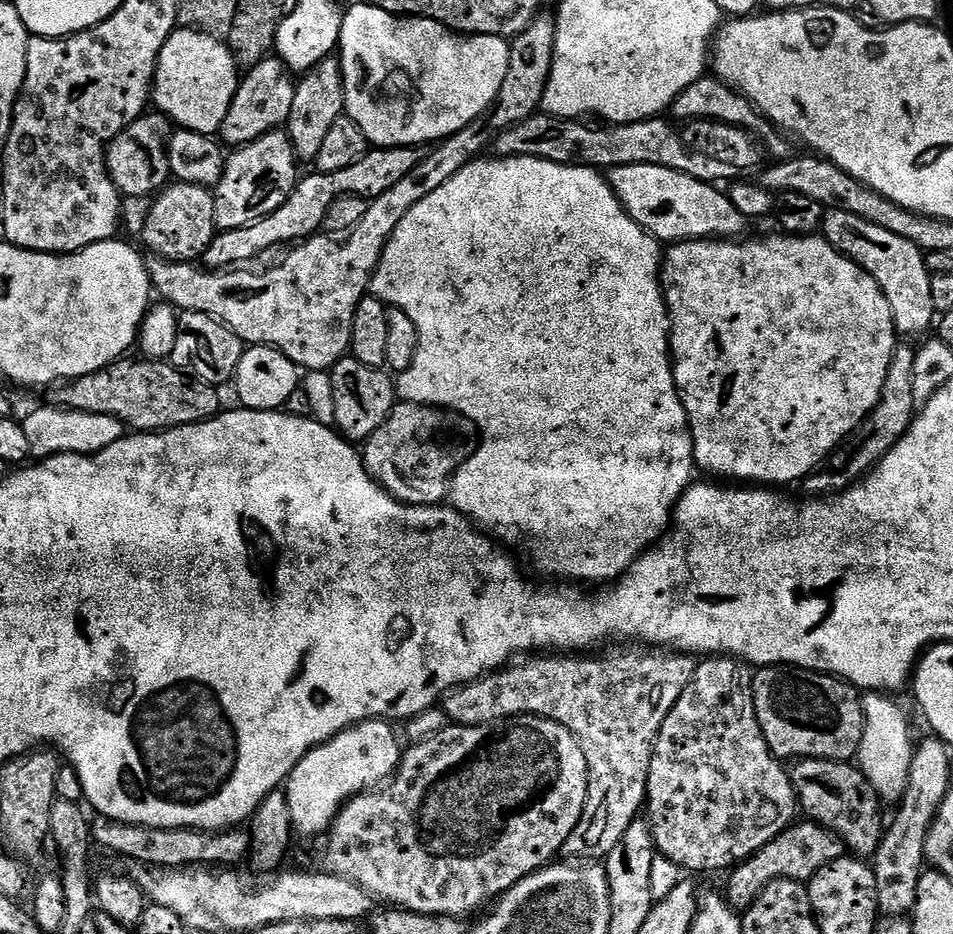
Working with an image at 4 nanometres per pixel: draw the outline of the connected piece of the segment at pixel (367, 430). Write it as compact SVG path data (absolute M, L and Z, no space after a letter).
M351 358L339 360L330 373L337 415L335 427L340 435L349 442L368 440L370 434L374 434L374 430L378 430L378 426L382 426L386 418L390 418L392 409L398 403L398 393L393 377L387 371L362 366L362 362Z

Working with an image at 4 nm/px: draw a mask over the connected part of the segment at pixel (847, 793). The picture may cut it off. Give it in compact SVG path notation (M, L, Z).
M839 760L795 761L790 775L796 788L796 799L809 821L831 829L844 843L845 849L853 857L871 858L875 856L880 839L884 837L885 821L880 821L882 801L874 786L864 777L864 773L852 762Z

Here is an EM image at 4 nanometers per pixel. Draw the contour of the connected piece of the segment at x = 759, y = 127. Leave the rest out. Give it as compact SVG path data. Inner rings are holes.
M705 74L700 77L698 82L686 86L686 90L682 90L682 94L678 94L678 98L672 103L670 116L676 122L717 120L720 124L743 128L767 155L769 152L773 156L771 159L776 162L793 160L798 154L797 145L785 133L781 132L772 121L765 118L764 113L759 112L739 90L712 74Z

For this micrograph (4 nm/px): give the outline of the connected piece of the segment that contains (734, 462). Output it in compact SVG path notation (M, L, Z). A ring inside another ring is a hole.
M779 235L768 236L765 240L745 239L743 242L733 242L728 238L686 240L673 243L669 247L672 249L669 252L667 249L662 256L664 298L670 302L672 318L672 373L688 415L696 468L713 472L716 475L713 477L728 482L747 482L752 486L792 484L795 480L800 482L811 476L871 414L874 406L878 406L892 356L898 347L898 333L890 302L886 302L886 294L870 273L832 247L823 235Z

